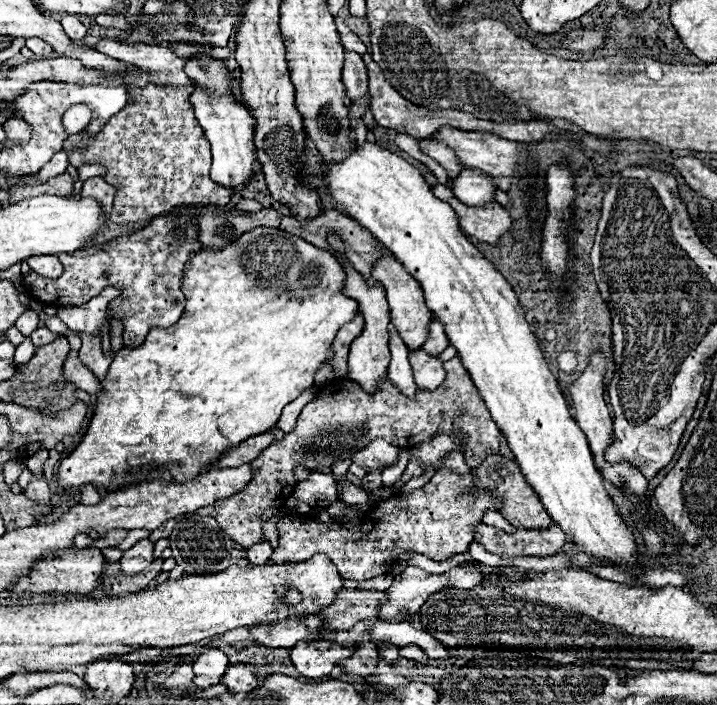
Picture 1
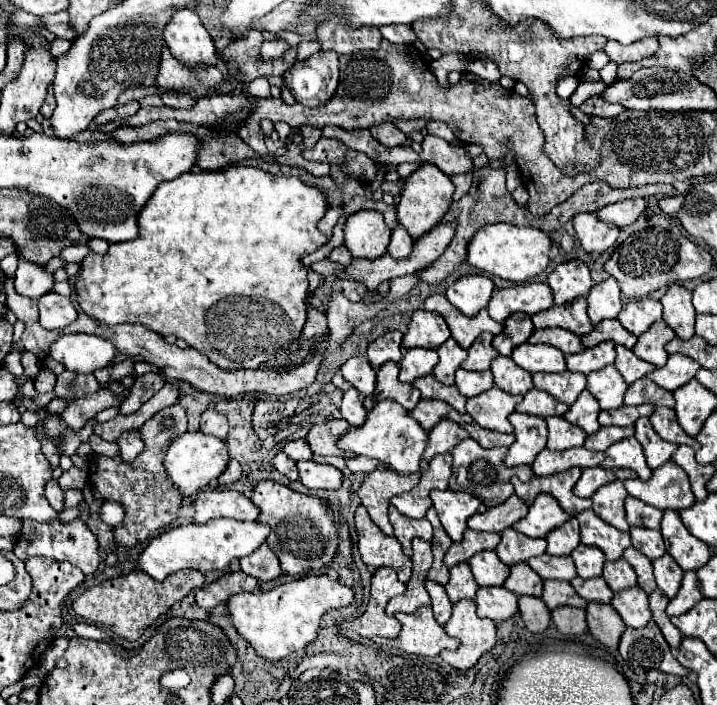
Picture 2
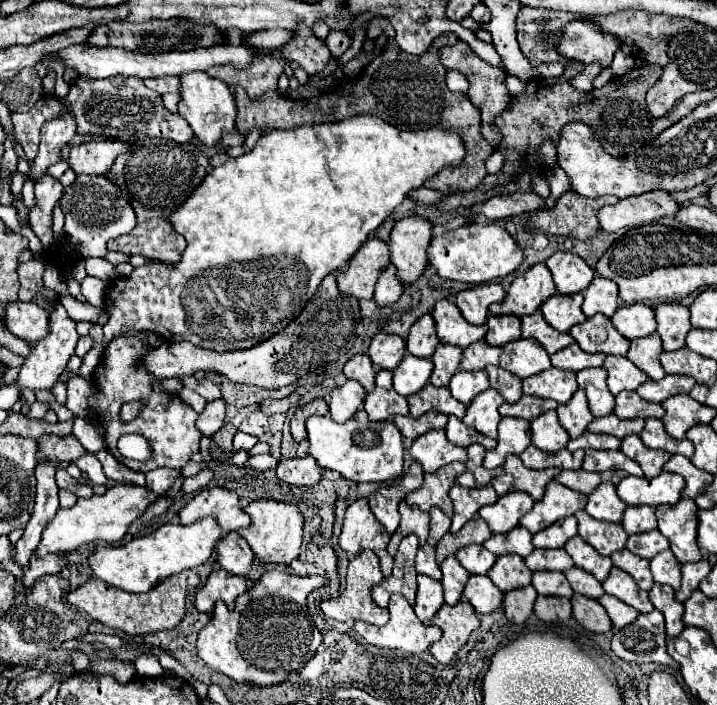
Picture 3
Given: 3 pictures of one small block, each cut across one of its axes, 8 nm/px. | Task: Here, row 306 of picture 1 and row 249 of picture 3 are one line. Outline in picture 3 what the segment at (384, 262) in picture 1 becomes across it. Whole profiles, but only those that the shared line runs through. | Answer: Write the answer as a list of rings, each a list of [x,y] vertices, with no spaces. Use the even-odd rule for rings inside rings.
[[[408,216],[394,224],[390,232],[390,262],[398,268],[404,286],[414,282],[426,268],[426,250],[432,240],[432,222],[422,216]]]

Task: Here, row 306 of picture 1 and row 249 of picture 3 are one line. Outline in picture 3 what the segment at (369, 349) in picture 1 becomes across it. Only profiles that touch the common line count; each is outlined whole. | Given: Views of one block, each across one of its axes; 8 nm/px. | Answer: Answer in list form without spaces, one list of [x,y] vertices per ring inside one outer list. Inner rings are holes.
[[[372,236],[362,244],[358,254],[354,254],[348,270],[338,276],[338,288],[358,300],[370,300],[374,296],[374,284],[388,264],[390,250],[386,242]]]

